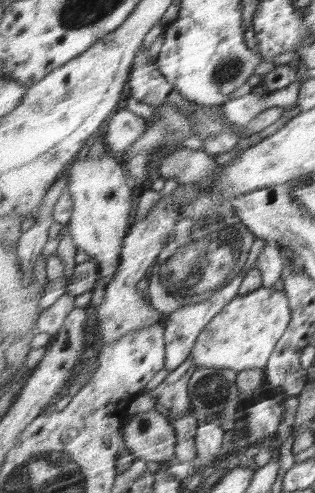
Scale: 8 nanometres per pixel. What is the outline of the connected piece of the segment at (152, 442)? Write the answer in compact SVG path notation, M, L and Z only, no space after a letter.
M155 410L129 418L124 425L124 432L127 447L137 459L159 463L178 461L178 433L172 416Z

